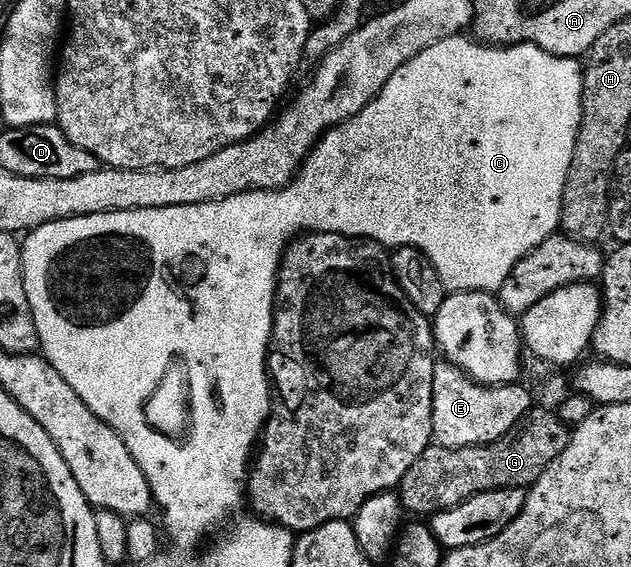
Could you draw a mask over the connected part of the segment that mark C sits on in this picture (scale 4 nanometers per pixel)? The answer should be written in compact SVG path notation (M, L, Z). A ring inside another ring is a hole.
M460 34L444 41L436 41L432 49L424 49L424 53L416 53L416 57L408 61L408 65L400 65L400 69L396 69L396 73L388 77L388 85L380 89L378 96L363 111L356 113L356 117L352 117L347 123L333 127L319 139L302 163L298 177L280 191L249 191L220 201L180 205L168 209L136 209L81 215L46 223L25 236L21 244L24 289L27 290L28 304L31 305L32 315L35 317L41 354L54 366L56 373L60 373L60 377L64 377L64 381L68 381L68 385L76 389L76 397L80 397L80 401L84 401L84 405L88 405L88 409L92 409L92 413L96 413L96 417L107 423L122 438L124 445L128 445L128 453L136 457L136 465L140 465L148 481L155 504L159 508L162 506L161 522L164 524L164 535L176 550L196 550L198 542L209 531L216 530L241 503L243 506L252 460L272 410L272 380L268 370L268 356L274 328L278 271L282 267L286 248L295 239L307 233L323 231L348 235L351 239L370 239L387 249L414 247L431 259L447 292L494 293L504 285L508 273L512 273L514 266L529 251L536 250L545 239L550 239L559 230L562 222L564 185L568 169L572 165L576 137L582 120L583 64L578 59L562 59L559 55L550 55L534 43L495 47L466 38L465 34ZM173 359L183 359L186 362L187 377L194 383L202 383L202 387L194 387L189 391L186 388L186 375L178 367L172 368L166 375ZM189 419L190 436L183 443L177 443L166 436L180 434Z

